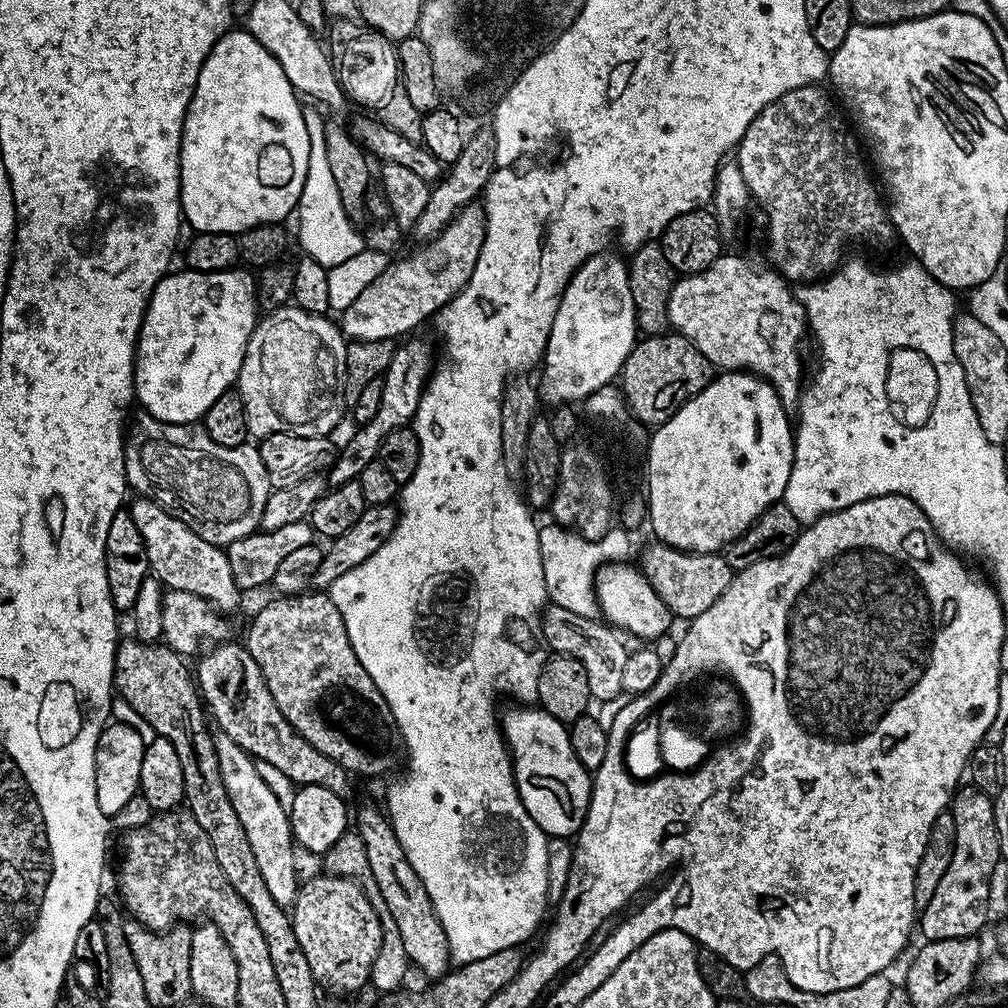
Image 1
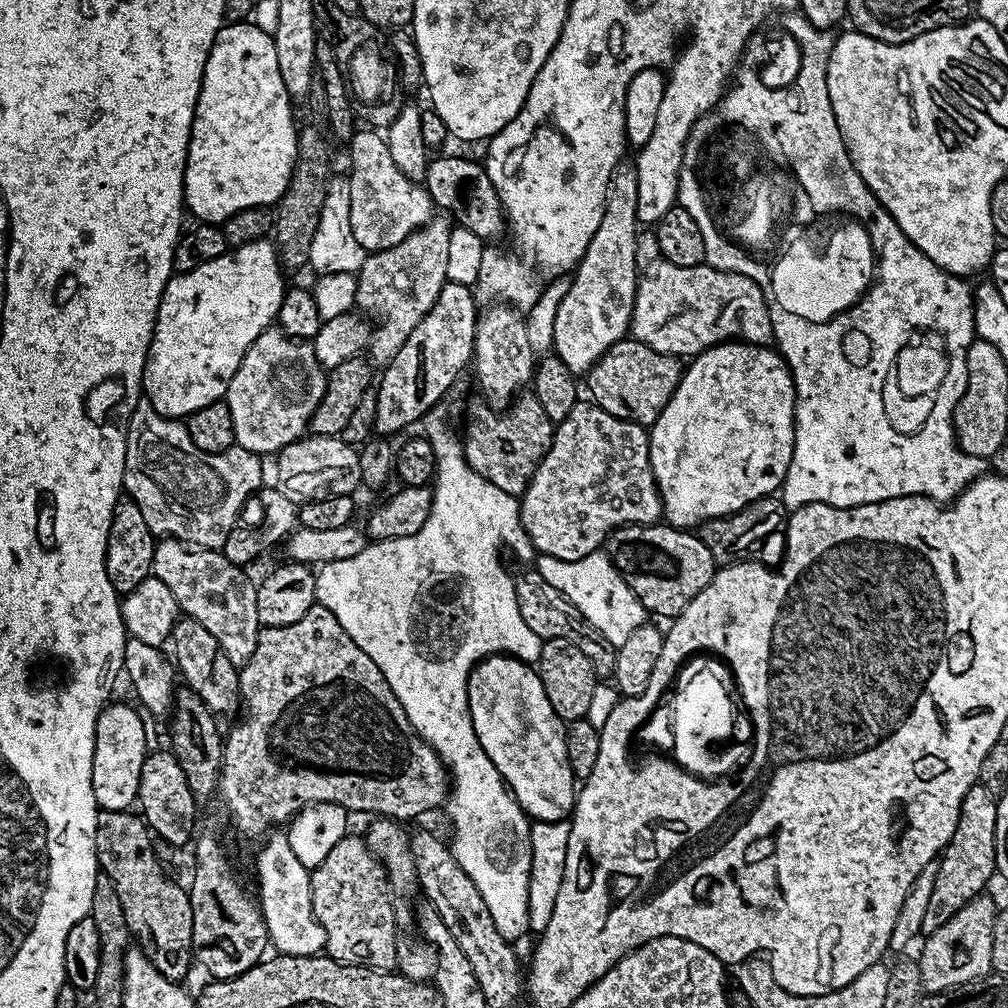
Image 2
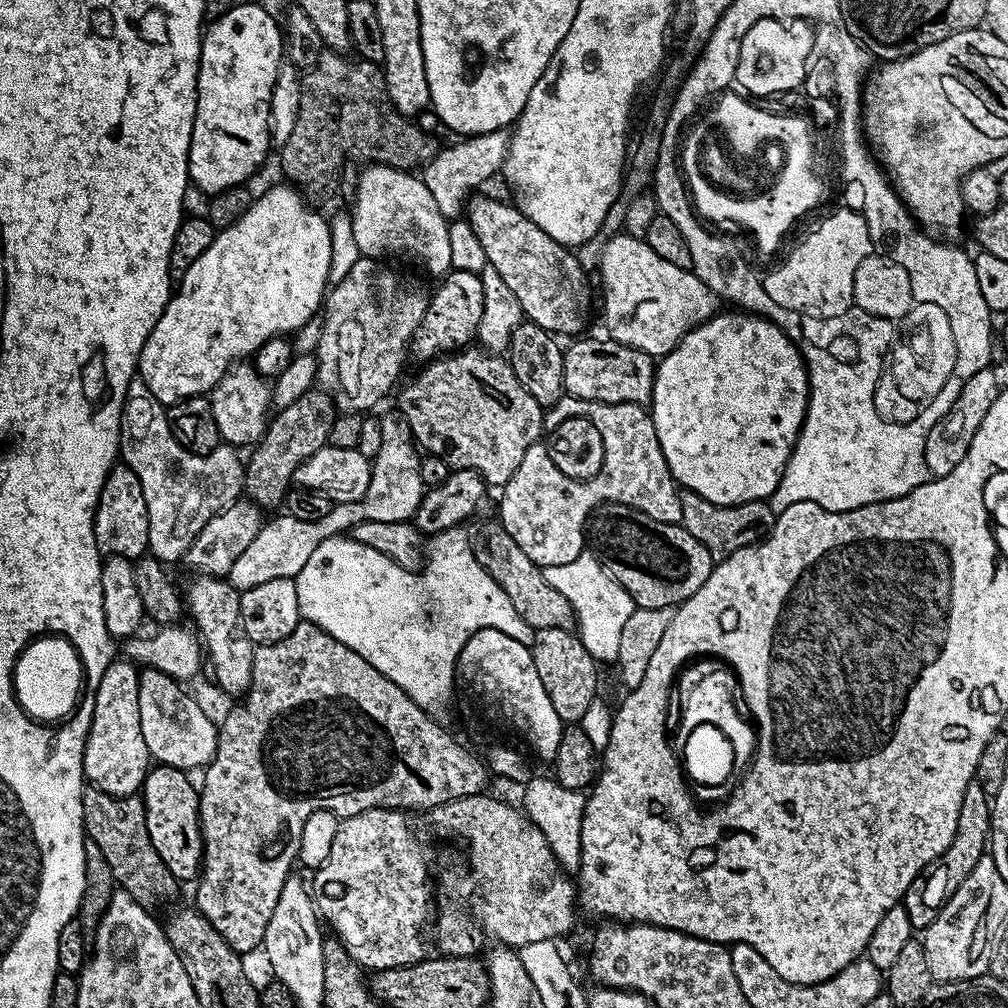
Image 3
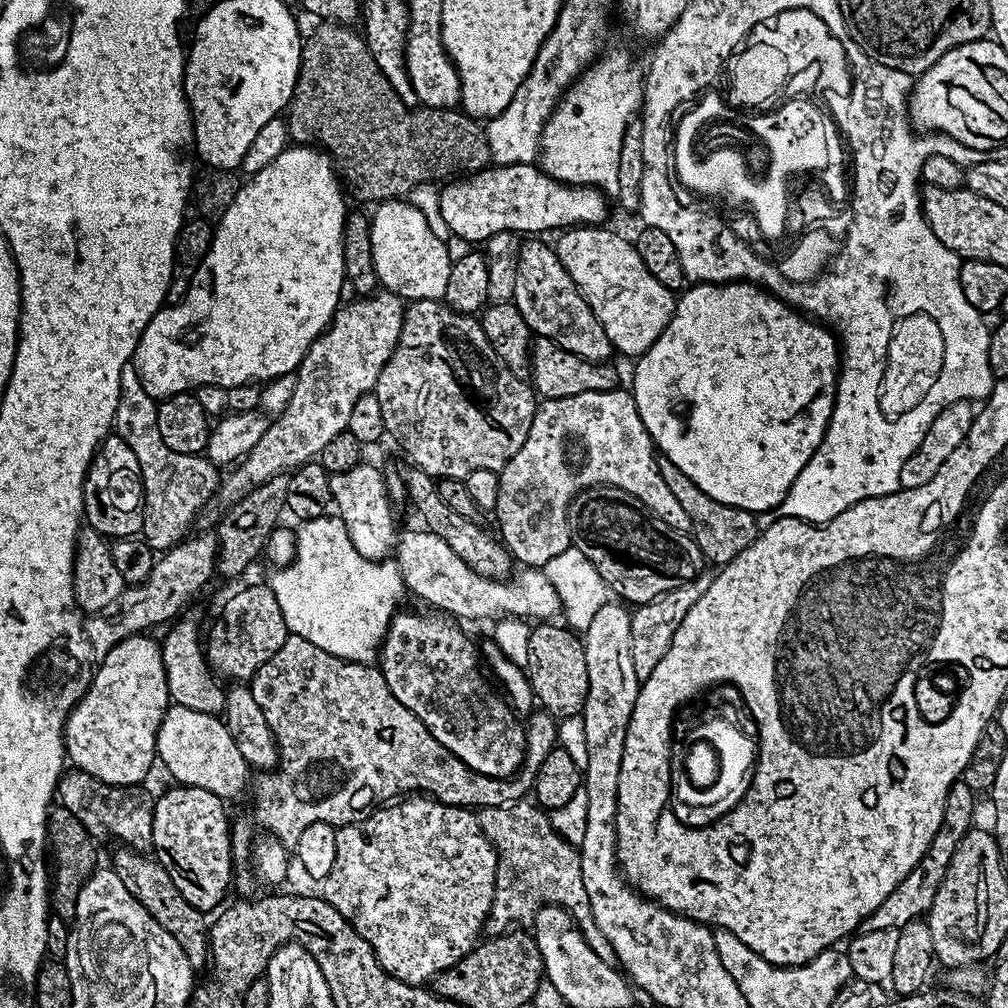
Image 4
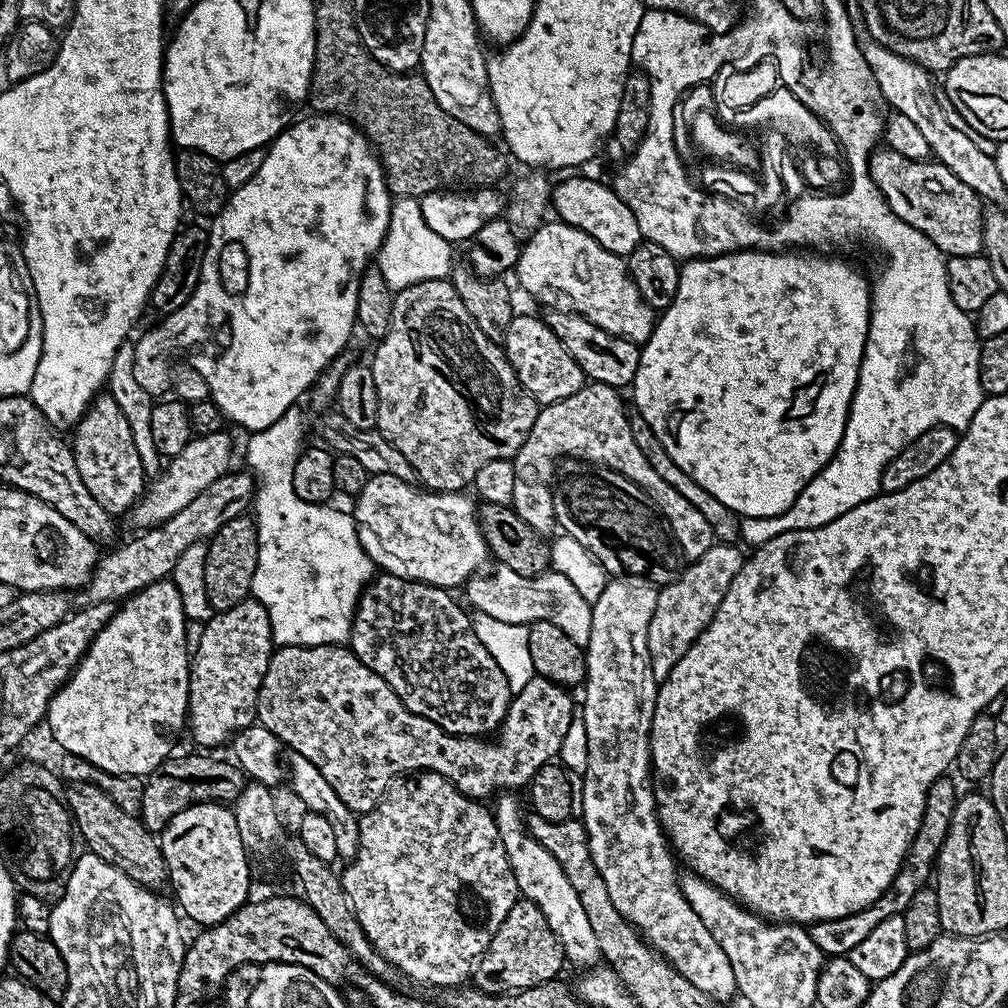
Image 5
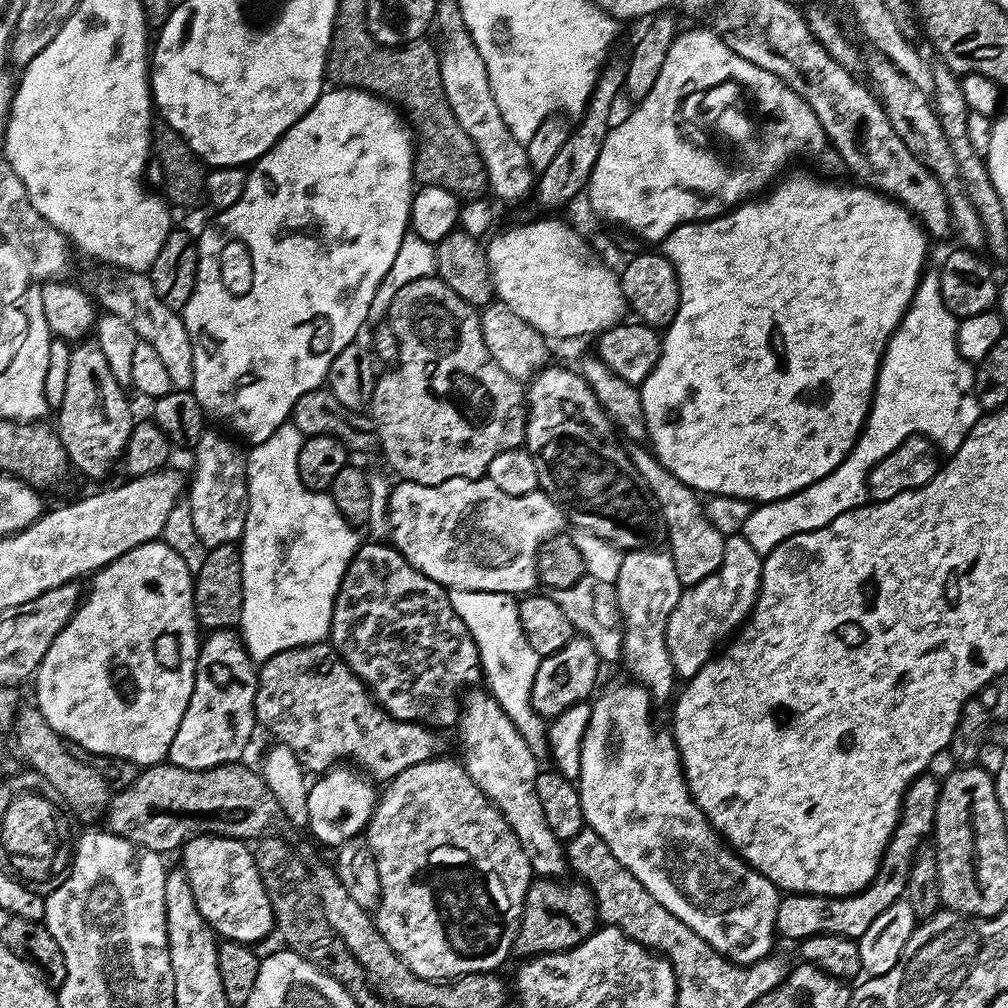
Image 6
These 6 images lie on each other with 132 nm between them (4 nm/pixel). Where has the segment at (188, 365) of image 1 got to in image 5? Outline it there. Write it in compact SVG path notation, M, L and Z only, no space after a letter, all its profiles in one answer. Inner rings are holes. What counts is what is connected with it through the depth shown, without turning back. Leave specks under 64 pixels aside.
M311 114L305 120L289 123L288 127L267 145L262 167L258 174L246 182L246 186L235 189L224 201L223 208L215 213L213 224L210 224L208 234L208 249L202 258L202 274L198 278L198 286L194 294L190 294L190 302L182 306L182 310L174 310L163 317L157 328L152 328L141 340L138 340L134 350L134 378L138 378L142 390L154 398L160 398L169 391L172 383L172 373L176 352L184 355L183 359L206 382L209 393L214 397L215 407L228 420L241 424L245 433L261 432L266 426L274 426L286 410L290 410L297 403L300 395L307 393L315 385L320 373L341 355L340 351L348 344L353 330L357 327L356 307L358 306L358 290L360 276L370 261L384 243L384 235L388 232L388 214L392 211L393 197L384 184L384 168L380 165L380 158L376 155L363 131L350 120L342 116L331 114Z

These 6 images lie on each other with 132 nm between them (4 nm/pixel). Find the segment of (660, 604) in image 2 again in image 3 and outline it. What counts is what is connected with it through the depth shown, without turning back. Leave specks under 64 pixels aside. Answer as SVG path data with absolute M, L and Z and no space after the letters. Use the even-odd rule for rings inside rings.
M602 504L592 513L586 529L586 544L592 555L599 559L603 568L623 586L626 594L630 594L630 598L636 603L637 608L676 608L700 589L702 582L706 582L706 578L710 578L714 567L714 562L710 558L710 550L706 550L706 546L702 546L702 542L698 542L698 538L694 538L694 534L690 534L680 524L654 522L654 518L650 518L645 512L635 511L625 504Z

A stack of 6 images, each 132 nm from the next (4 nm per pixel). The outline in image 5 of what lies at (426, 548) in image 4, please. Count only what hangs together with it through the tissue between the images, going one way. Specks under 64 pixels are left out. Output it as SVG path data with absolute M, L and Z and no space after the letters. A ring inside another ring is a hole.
M500 566L497 572L489 576L477 574L468 581L466 591L468 600L476 607L475 611L482 616L498 618L498 622L511 624L532 624L535 620L554 622L578 646L587 649L590 642L590 622L592 606L589 600L578 594L574 582L566 578L566 574L558 574L554 570L543 572L540 576L523 576L514 574L514 570Z

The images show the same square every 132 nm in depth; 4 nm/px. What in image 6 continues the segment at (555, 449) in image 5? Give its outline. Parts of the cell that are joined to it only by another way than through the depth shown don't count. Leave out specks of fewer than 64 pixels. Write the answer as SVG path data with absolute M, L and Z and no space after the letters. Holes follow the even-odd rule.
M632 446L627 449L627 453L632 465L638 470L638 474L642 474L646 486L652 492L653 501L658 505L660 519L666 529L666 540L668 536L666 548L672 554L676 577L684 586L702 582L702 578L714 574L714 570L722 566L725 533L712 524L701 497L678 478L674 478L670 470L662 467L647 447Z

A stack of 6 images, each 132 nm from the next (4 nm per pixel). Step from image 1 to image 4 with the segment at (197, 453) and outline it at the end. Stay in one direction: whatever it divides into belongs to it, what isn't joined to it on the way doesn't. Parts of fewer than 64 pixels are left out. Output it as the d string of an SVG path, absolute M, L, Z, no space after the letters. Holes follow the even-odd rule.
M129 362L120 375L120 397L114 421L114 432L115 435L121 436L128 443L130 450L134 450L134 458L138 458L138 466L142 470L142 482L144 483L144 531L142 539L157 553L163 554L189 535L190 529L188 527L195 522L196 515L207 506L208 500L210 504L210 501L215 497L222 476L221 473L216 473L219 472L217 465L203 455L178 454L164 445L162 434L158 434L156 406L157 401L153 400L150 394L146 394L142 382L138 382L136 368Z

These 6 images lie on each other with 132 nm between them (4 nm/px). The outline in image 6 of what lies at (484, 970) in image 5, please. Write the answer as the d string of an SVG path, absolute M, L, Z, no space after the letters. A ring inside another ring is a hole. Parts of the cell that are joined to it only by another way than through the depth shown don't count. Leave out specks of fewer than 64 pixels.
M536 878L529 884L520 915L520 933L516 935L515 955L520 958L546 956L549 952L565 952L577 948L598 927L596 900L583 882L563 884L560 878Z

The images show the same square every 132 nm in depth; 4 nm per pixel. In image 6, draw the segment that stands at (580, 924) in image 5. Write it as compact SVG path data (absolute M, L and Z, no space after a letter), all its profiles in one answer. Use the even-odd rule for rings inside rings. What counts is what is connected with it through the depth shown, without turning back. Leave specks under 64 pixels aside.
M480 690L469 691L463 697L462 711L458 721L460 740L468 747L464 756L462 755L463 766L470 774L470 778L474 778L478 790L482 790L482 794L486 794L486 798L492 801L492 805L504 815L506 822L514 830L533 873L540 878L563 877L565 875L563 872L569 871L565 845L556 837L554 830L550 830L550 826L546 826L546 814L542 814L542 802L538 802L538 794L536 793L538 762L534 758L534 754L530 754L530 749L526 747L522 734L518 734L514 722L510 722L510 718L506 718L502 706L498 706L492 693L487 690L476 691Z

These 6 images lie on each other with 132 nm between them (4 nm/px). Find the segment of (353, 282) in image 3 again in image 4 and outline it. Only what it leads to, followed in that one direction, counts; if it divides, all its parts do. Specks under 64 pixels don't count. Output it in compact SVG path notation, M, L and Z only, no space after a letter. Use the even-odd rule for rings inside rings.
M377 290L372 295L356 298L353 304L345 303L337 308L332 321L317 338L310 350L302 358L300 367L296 369L297 385L294 394L284 405L284 409L269 423L266 434L258 438L258 446L250 450L238 466L231 469L229 476L225 475L216 489L215 503L221 504L221 509L232 508L250 490L258 485L272 480L276 476L284 476L302 465L315 461L320 451L326 447L337 434L347 432L350 422L350 410L354 410L354 402L358 398L369 395L378 382L378 374L382 374L382 366L394 354L394 346L398 342L398 334L402 334L404 325L405 301L394 293Z

